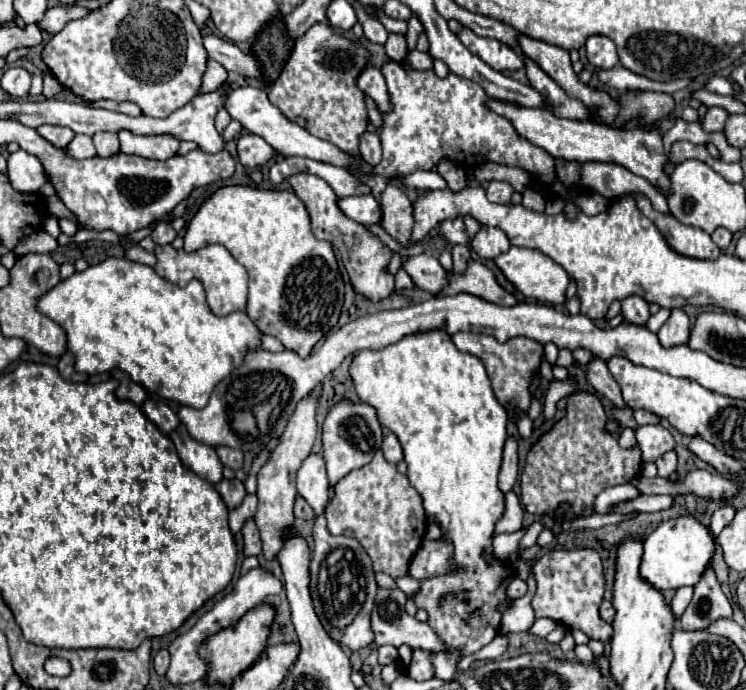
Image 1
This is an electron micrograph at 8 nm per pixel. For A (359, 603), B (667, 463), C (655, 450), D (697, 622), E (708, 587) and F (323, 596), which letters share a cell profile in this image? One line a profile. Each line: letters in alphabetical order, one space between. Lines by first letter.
A F
B
C
D E

